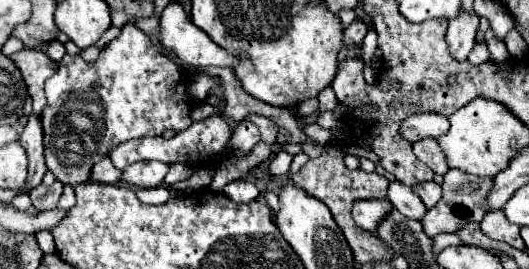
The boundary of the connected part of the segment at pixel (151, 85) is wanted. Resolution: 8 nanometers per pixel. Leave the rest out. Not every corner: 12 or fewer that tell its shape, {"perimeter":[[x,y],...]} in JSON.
{"perimeter":[[135,20],[47,80],[45,162],[69,186],[191,124],[181,68]]}

